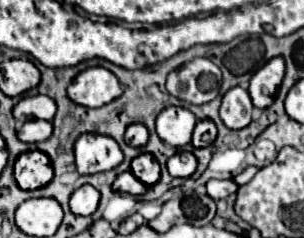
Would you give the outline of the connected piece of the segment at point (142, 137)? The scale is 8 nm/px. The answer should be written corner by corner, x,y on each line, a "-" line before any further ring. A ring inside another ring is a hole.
137,122
137,124
129,124
127,126
127,130
125,130
125,142
129,146
141,148
141,146
147,144
147,140
149,140
149,132
147,132
147,128
143,124

